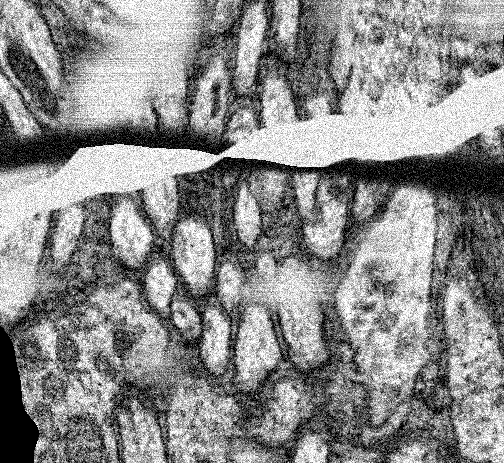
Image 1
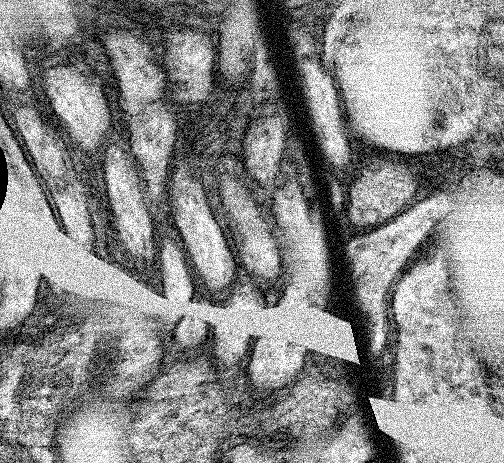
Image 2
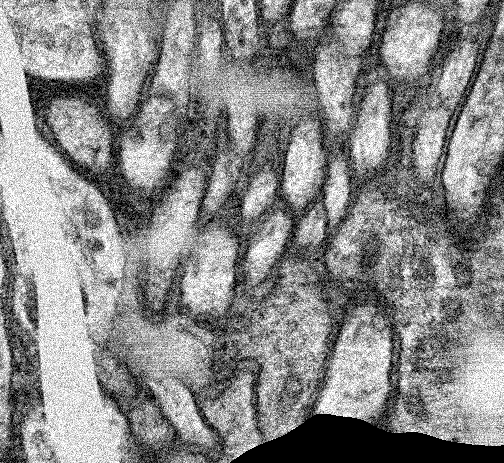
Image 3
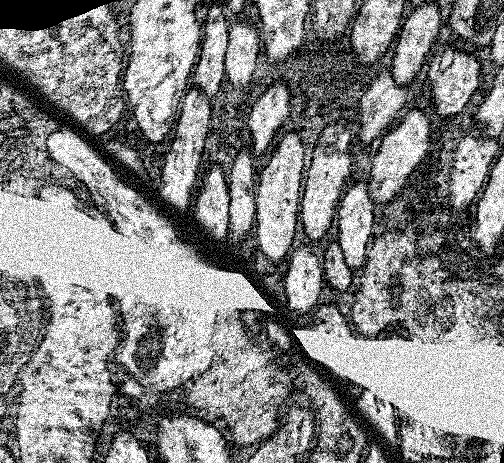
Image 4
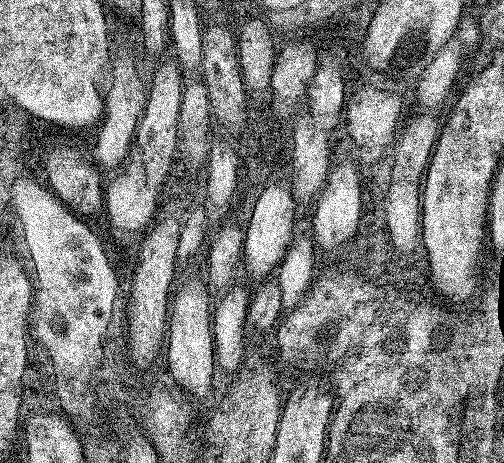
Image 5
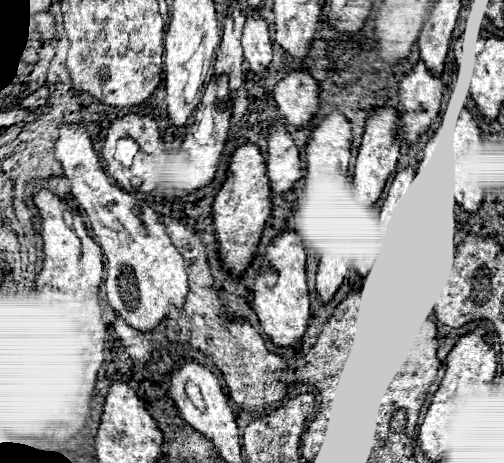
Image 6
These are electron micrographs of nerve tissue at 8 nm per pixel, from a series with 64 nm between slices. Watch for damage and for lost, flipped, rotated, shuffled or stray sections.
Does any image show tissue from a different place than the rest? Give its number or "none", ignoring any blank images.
none

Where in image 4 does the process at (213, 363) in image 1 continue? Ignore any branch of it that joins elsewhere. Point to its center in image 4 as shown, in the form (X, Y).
(304, 278)

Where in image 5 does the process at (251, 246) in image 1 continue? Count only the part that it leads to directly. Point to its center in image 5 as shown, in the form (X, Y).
(222, 178)

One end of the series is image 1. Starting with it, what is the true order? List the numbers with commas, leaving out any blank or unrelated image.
1, 5, 3, 2, 6, 4

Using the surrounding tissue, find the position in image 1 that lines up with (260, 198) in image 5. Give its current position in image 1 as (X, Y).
(208, 227)

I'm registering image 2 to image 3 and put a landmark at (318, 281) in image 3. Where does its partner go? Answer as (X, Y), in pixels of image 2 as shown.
(153, 398)

